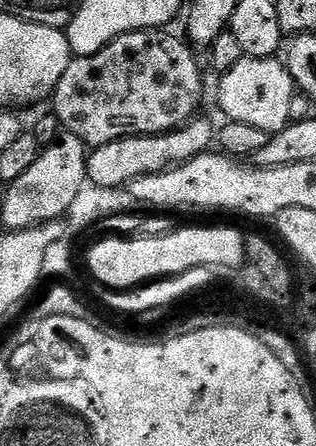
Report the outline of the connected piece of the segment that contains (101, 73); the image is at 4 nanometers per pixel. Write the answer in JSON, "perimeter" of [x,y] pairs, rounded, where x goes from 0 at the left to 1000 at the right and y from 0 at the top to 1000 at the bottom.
{"perimeter":[[[532,67],[399,72],[297,123],[225,132],[165,217],[168,258],[282,334],[411,305],[494,305],[595,278],[646,215],[614,114]]]}

